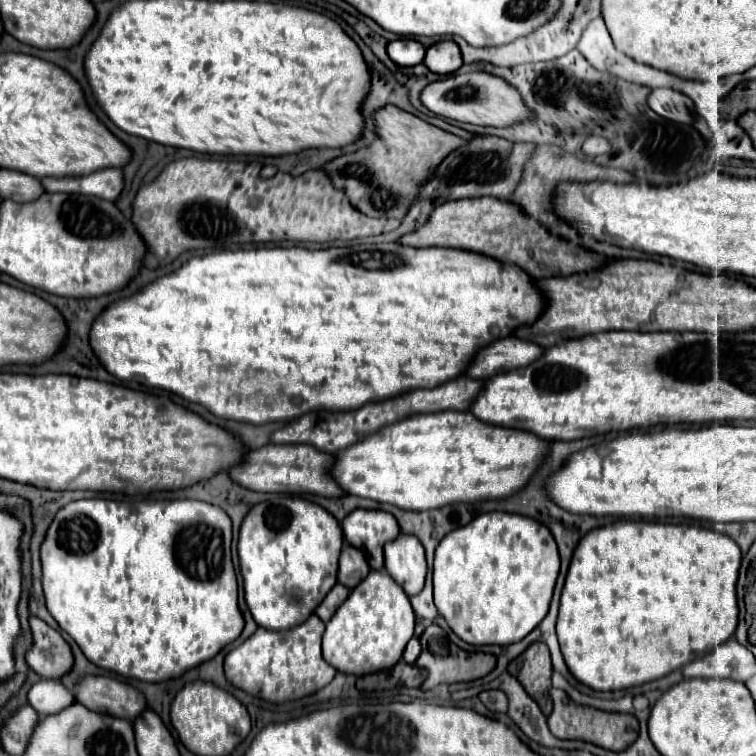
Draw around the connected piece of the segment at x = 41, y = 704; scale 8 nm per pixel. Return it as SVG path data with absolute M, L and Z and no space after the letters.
M39 679L27 693L29 705L41 715L53 715L73 703L73 693L57 679Z

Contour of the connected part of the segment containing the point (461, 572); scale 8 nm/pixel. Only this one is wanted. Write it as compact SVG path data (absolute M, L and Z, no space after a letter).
M483 513L437 545L435 607L465 643L511 645L525 639L547 615L557 575L557 545L543 523L515 513Z

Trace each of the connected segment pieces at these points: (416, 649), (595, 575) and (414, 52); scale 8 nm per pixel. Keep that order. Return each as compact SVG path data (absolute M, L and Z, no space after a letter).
M413 637L413 639L407 643L405 651L403 651L403 661L407 661L407 663L415 663L417 657L419 657L419 653L421 653L421 645L419 645L417 637Z
M618 519L589 531L579 541L573 553L569 573L561 591L561 605L559 605L559 617L557 617L557 637L559 637L561 653L565 655L565 663L569 671L577 681L581 681L583 685L595 691L627 689L633 685L643 685L659 677L665 677L669 671L675 671L681 665L709 653L713 647L725 643L735 633L735 627L737 627L737 597L733 595L733 583L737 583L739 563L741 563L741 549L737 547L737 543L713 529L703 529L693 525L669 525L669 523L658 521Z
M395 39L387 45L387 53L393 63L401 67L413 67L423 61L425 47L415 39Z

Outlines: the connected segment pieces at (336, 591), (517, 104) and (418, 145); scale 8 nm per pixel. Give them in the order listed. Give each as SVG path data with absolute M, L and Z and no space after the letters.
M337 583L337 585L333 587L333 591L329 591L329 595L321 601L321 605L317 607L315 615L317 615L319 619L323 619L323 621L329 621L331 615L335 613L335 609L347 599L347 595L349 595L349 589L343 587L341 583Z
M477 71L477 73L465 73L465 75L451 75L447 79L433 81L421 89L421 103L425 109L429 109L433 115L439 115L443 119L453 119L461 123L473 123L473 125L491 125L491 127L507 127L523 119L531 119L529 109L523 105L521 95L507 85L503 79Z
M393 105L375 111L373 125L379 137L371 145L327 161L321 171L329 173L333 187L343 191L349 203L353 203L353 207L357 207L361 213L369 217L379 215L387 219L401 219L417 193L417 183L427 179L427 175L443 161L449 151L461 147L463 139L445 133Z

